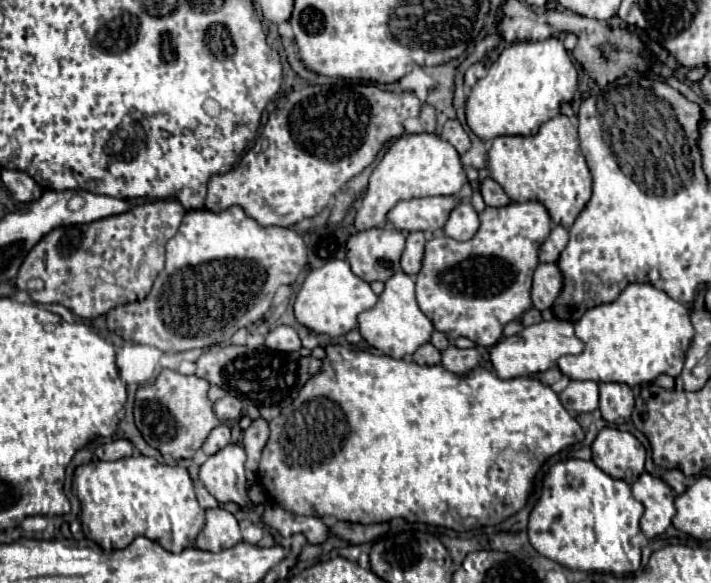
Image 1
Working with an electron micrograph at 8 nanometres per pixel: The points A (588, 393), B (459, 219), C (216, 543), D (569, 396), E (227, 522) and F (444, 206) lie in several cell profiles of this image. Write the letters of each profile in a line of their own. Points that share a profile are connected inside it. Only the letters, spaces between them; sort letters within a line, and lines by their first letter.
A D
B
C E
F

